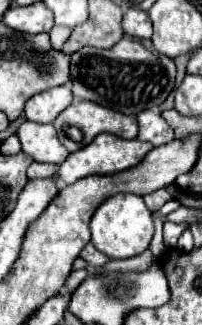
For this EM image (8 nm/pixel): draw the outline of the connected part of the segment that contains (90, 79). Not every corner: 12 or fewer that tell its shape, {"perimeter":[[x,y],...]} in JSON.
{"perimeter":[[148,39],[70,55],[72,93],[126,115],[160,107],[174,61]]}

